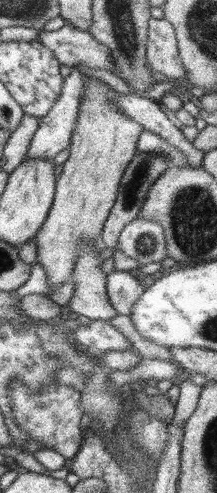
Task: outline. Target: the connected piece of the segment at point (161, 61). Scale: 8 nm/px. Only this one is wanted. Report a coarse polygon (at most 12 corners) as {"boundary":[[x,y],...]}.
{"boundary":[[148,22],[147,64],[176,81],[187,71],[173,25]]}

